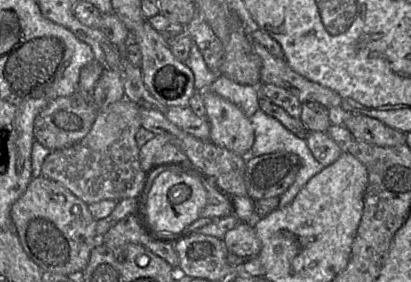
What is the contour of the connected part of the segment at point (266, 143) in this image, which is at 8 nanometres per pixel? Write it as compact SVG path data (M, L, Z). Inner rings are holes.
M257 110L250 121L254 128L254 142L249 156L260 156L276 151L292 152L301 158L301 168L294 183L279 198L279 208L288 206L307 182L324 166L312 155L305 139L300 139L278 120Z

